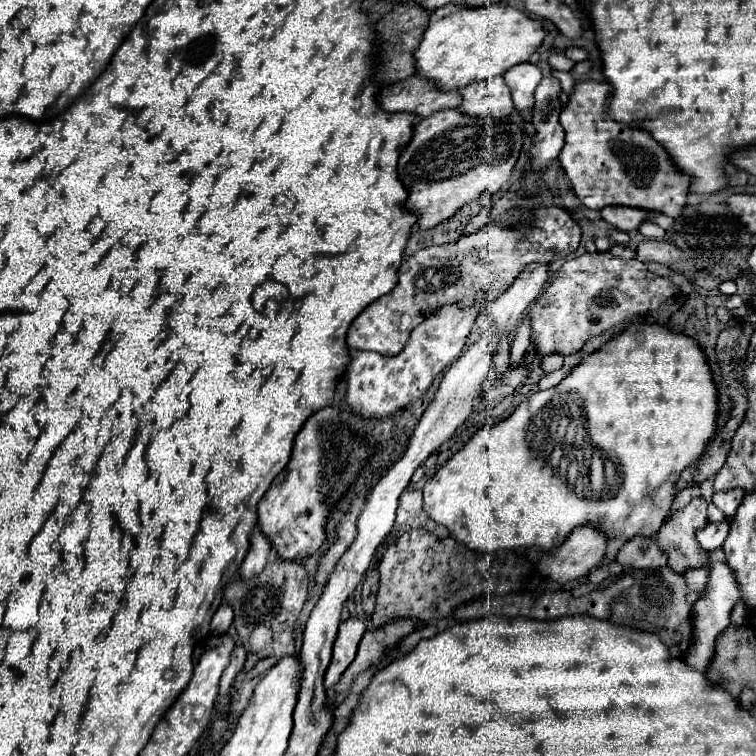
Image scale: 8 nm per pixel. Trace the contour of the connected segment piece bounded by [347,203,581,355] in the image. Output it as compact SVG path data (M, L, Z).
M539 203L529 221L499 223L489 221L479 231L445 245L417 251L399 267L397 287L373 301L351 325L347 333L349 349L365 349L381 355L397 355L411 331L429 315L445 305L473 307L485 291L503 293L529 263L549 265L555 259L573 255L581 241L581 227L571 219L567 209L555 203Z

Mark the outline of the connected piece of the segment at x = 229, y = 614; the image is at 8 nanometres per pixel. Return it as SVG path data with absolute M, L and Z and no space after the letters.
M223 603L223 605L215 611L215 615L213 615L213 619L211 619L211 631L217 634L225 634L227 633L227 629L231 627L231 623L233 623L233 609Z

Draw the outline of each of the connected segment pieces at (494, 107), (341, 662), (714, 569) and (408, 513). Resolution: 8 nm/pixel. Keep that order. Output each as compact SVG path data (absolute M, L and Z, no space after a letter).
M501 75L485 79L481 83L471 83L461 89L463 103L461 111L467 115L509 115L515 107L511 101L509 87Z
M351 617L339 625L339 633L337 633L337 639L333 645L333 659L331 659L331 665L329 665L327 675L325 675L325 687L327 689L339 681L343 671L355 659L357 645L359 645L363 633L365 633L365 621L363 619Z
M713 561L709 565L709 583L705 587L705 593L701 595L701 599L697 599L697 603L693 603L693 611L691 611L691 619L693 619L693 645L689 647L685 661L689 663L689 667L705 673L713 653L715 653L715 639L729 627L729 613L733 609L733 605L741 601L741 591L731 575L731 569L727 567L725 561Z
M405 489L401 499L399 499L399 507L397 507L397 521L395 521L397 529L413 529L413 527L423 527L427 531L437 533L439 537L449 535L449 531L435 523L433 519L429 519L429 515L423 511L423 501L421 501L421 491L419 489Z

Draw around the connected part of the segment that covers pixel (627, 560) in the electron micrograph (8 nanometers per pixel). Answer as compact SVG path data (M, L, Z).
M633 537L621 547L621 551L617 555L617 561L623 567L653 569L653 567L665 567L667 565L667 555L659 549L655 539Z

